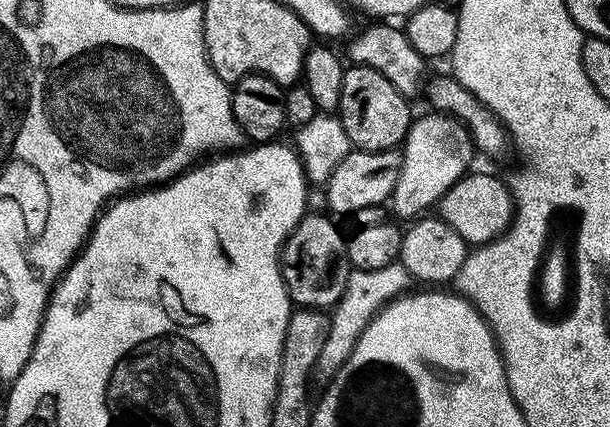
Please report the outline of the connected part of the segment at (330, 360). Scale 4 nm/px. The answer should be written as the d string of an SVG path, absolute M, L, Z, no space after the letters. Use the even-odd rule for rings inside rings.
M399 263L390 267L382 267L378 271L349 272L346 291L340 302L336 304L336 308L330 313L330 331L326 339L326 347L322 347L319 372L335 375L343 367L344 360L354 351L364 328L370 324L372 318L384 308L387 302L403 294L409 288L408 283L410 284L410 276Z

